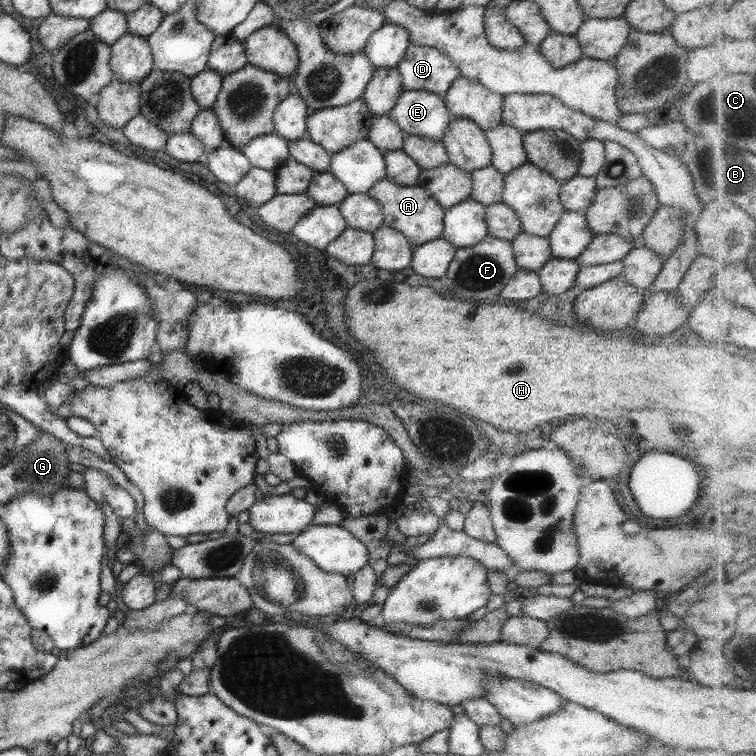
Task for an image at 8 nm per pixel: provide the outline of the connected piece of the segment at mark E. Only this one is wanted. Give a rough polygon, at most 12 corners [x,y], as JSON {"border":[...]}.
{"border":[[402,91],[387,116],[406,135],[439,141],[451,114],[441,96]]}

